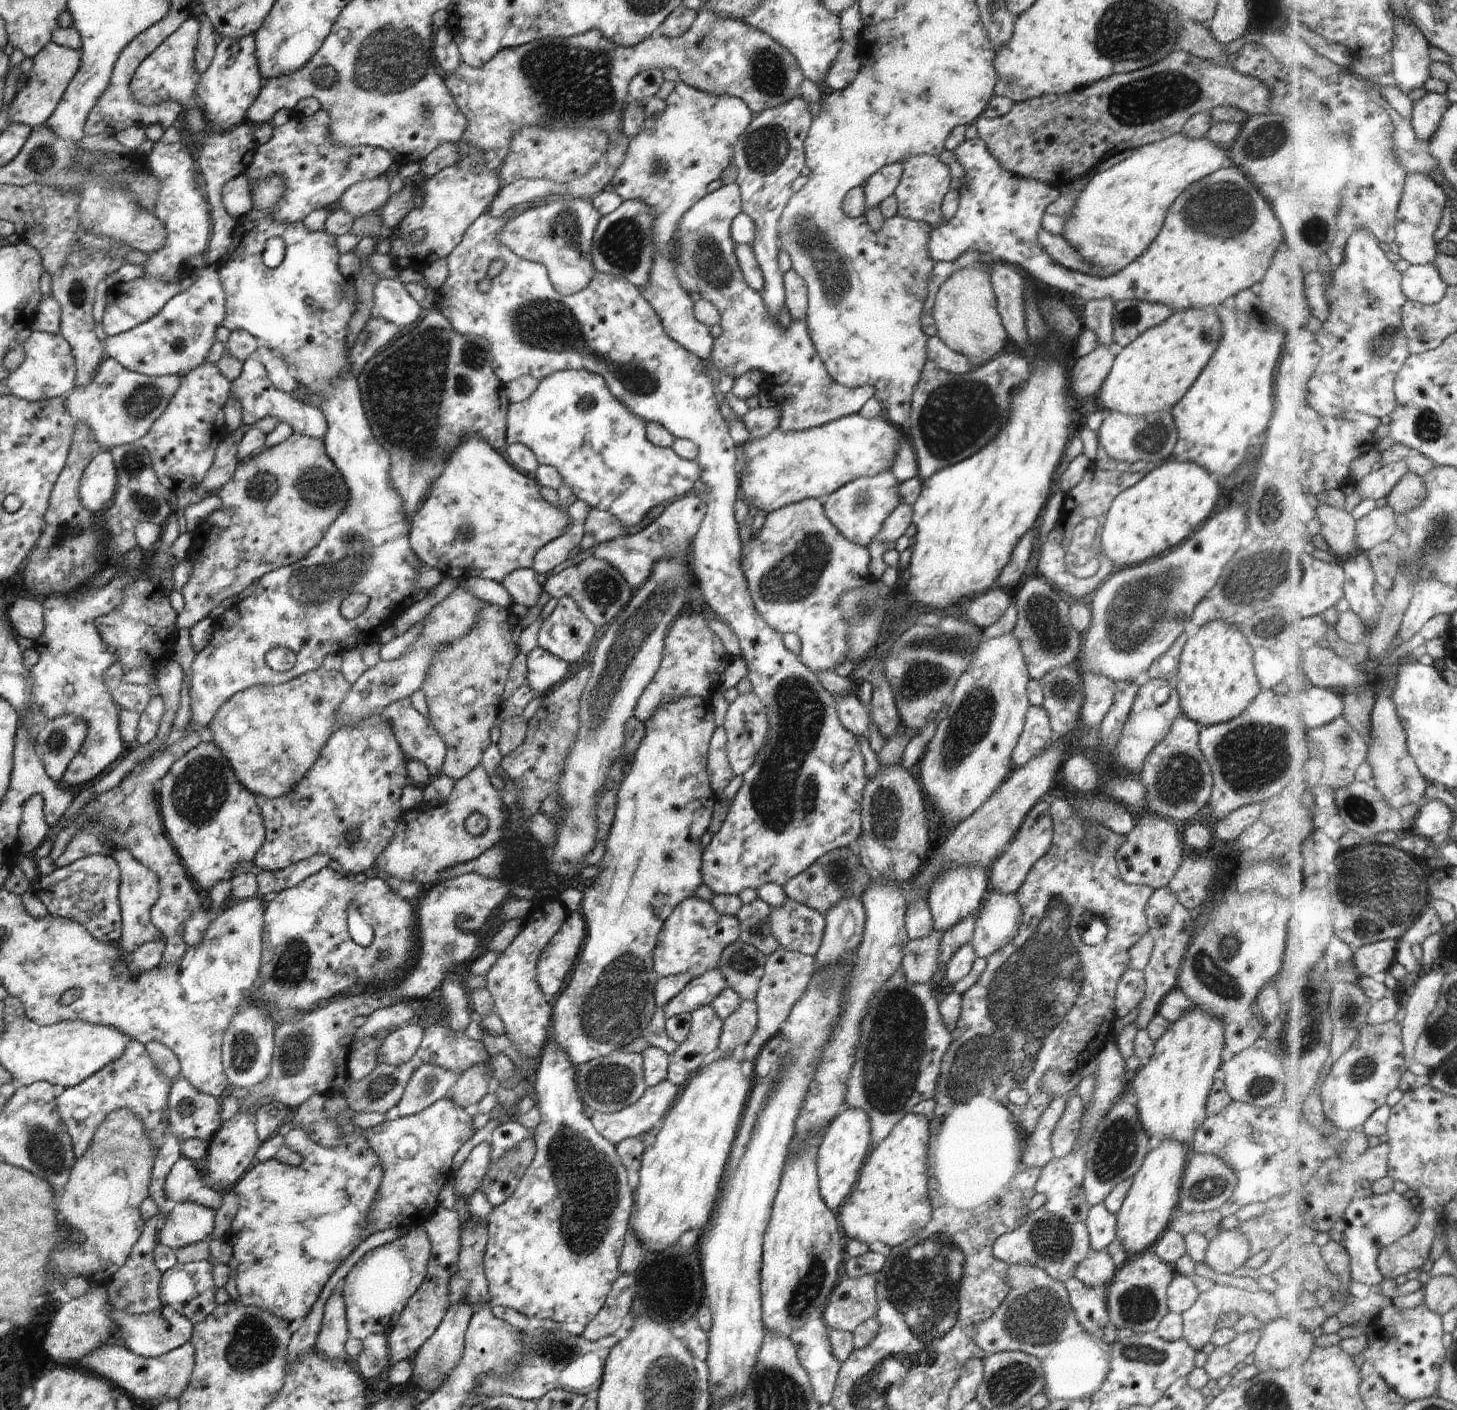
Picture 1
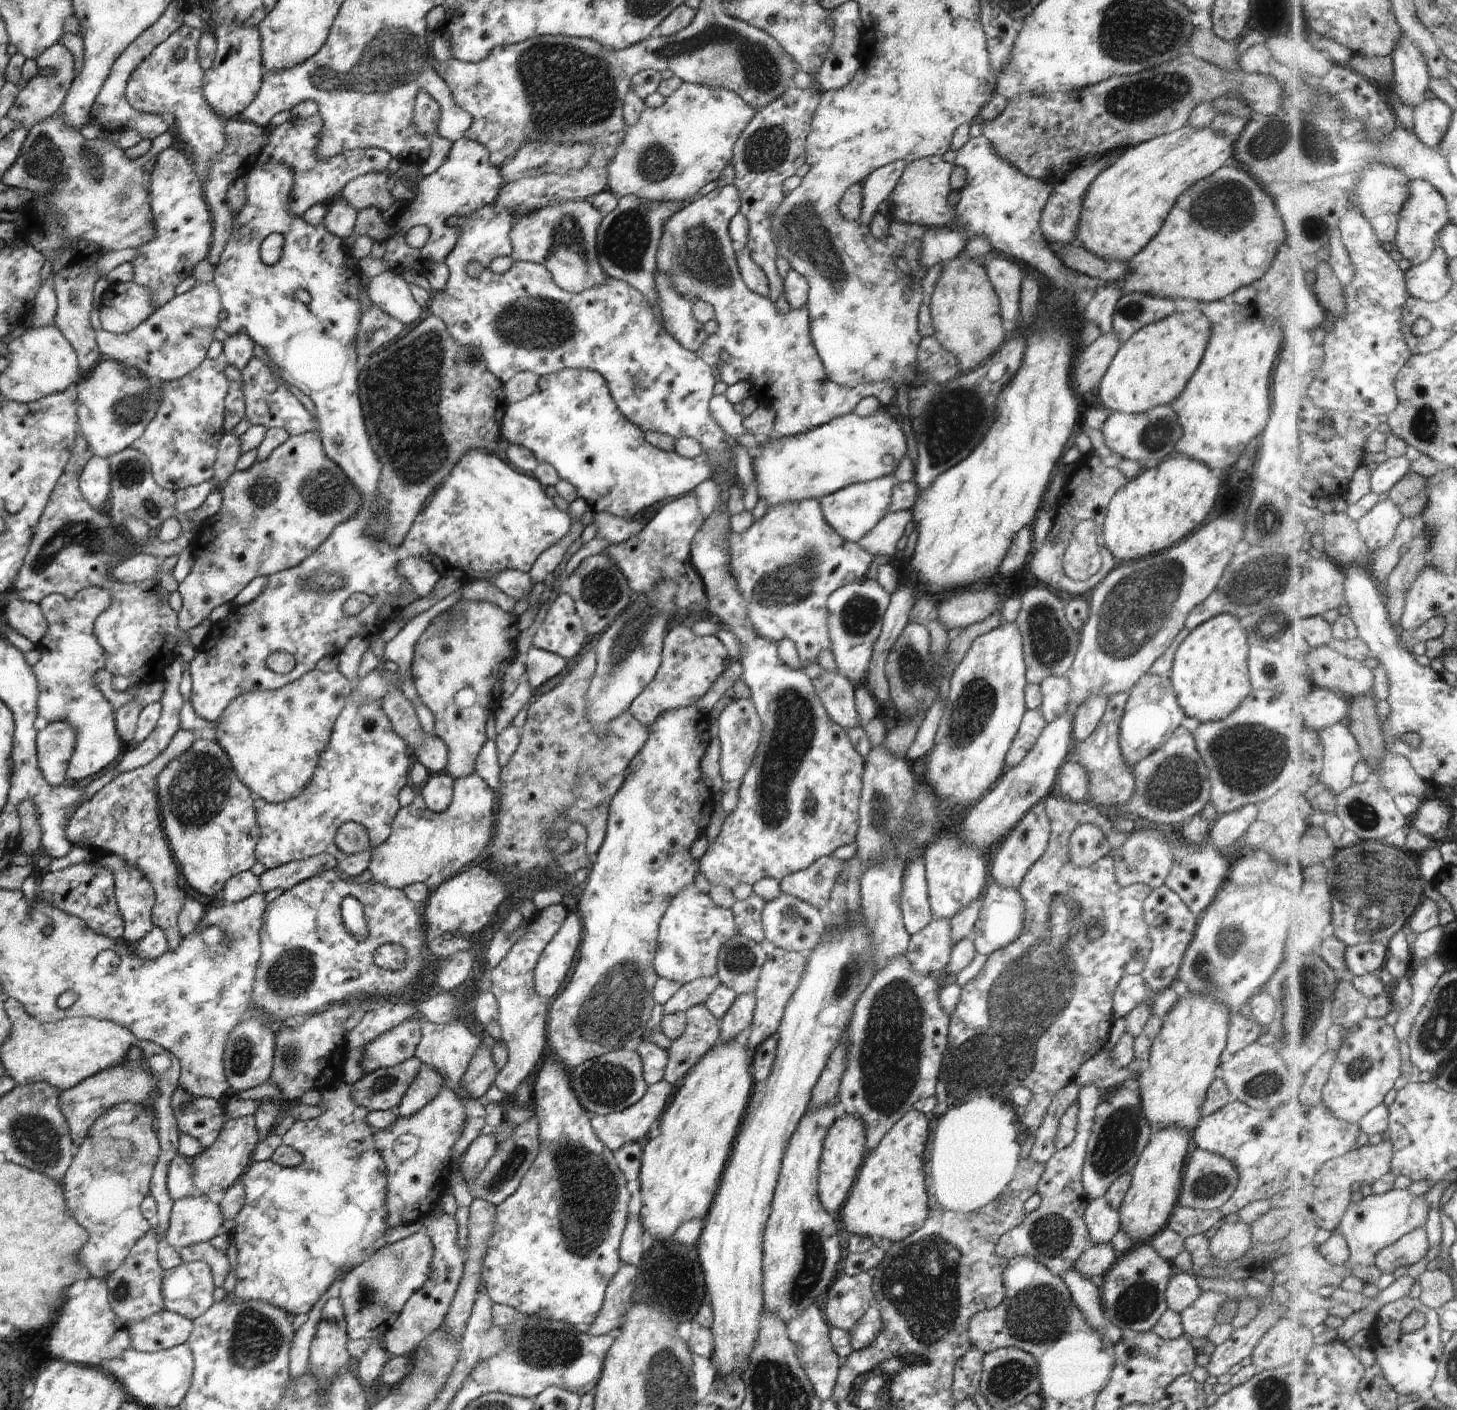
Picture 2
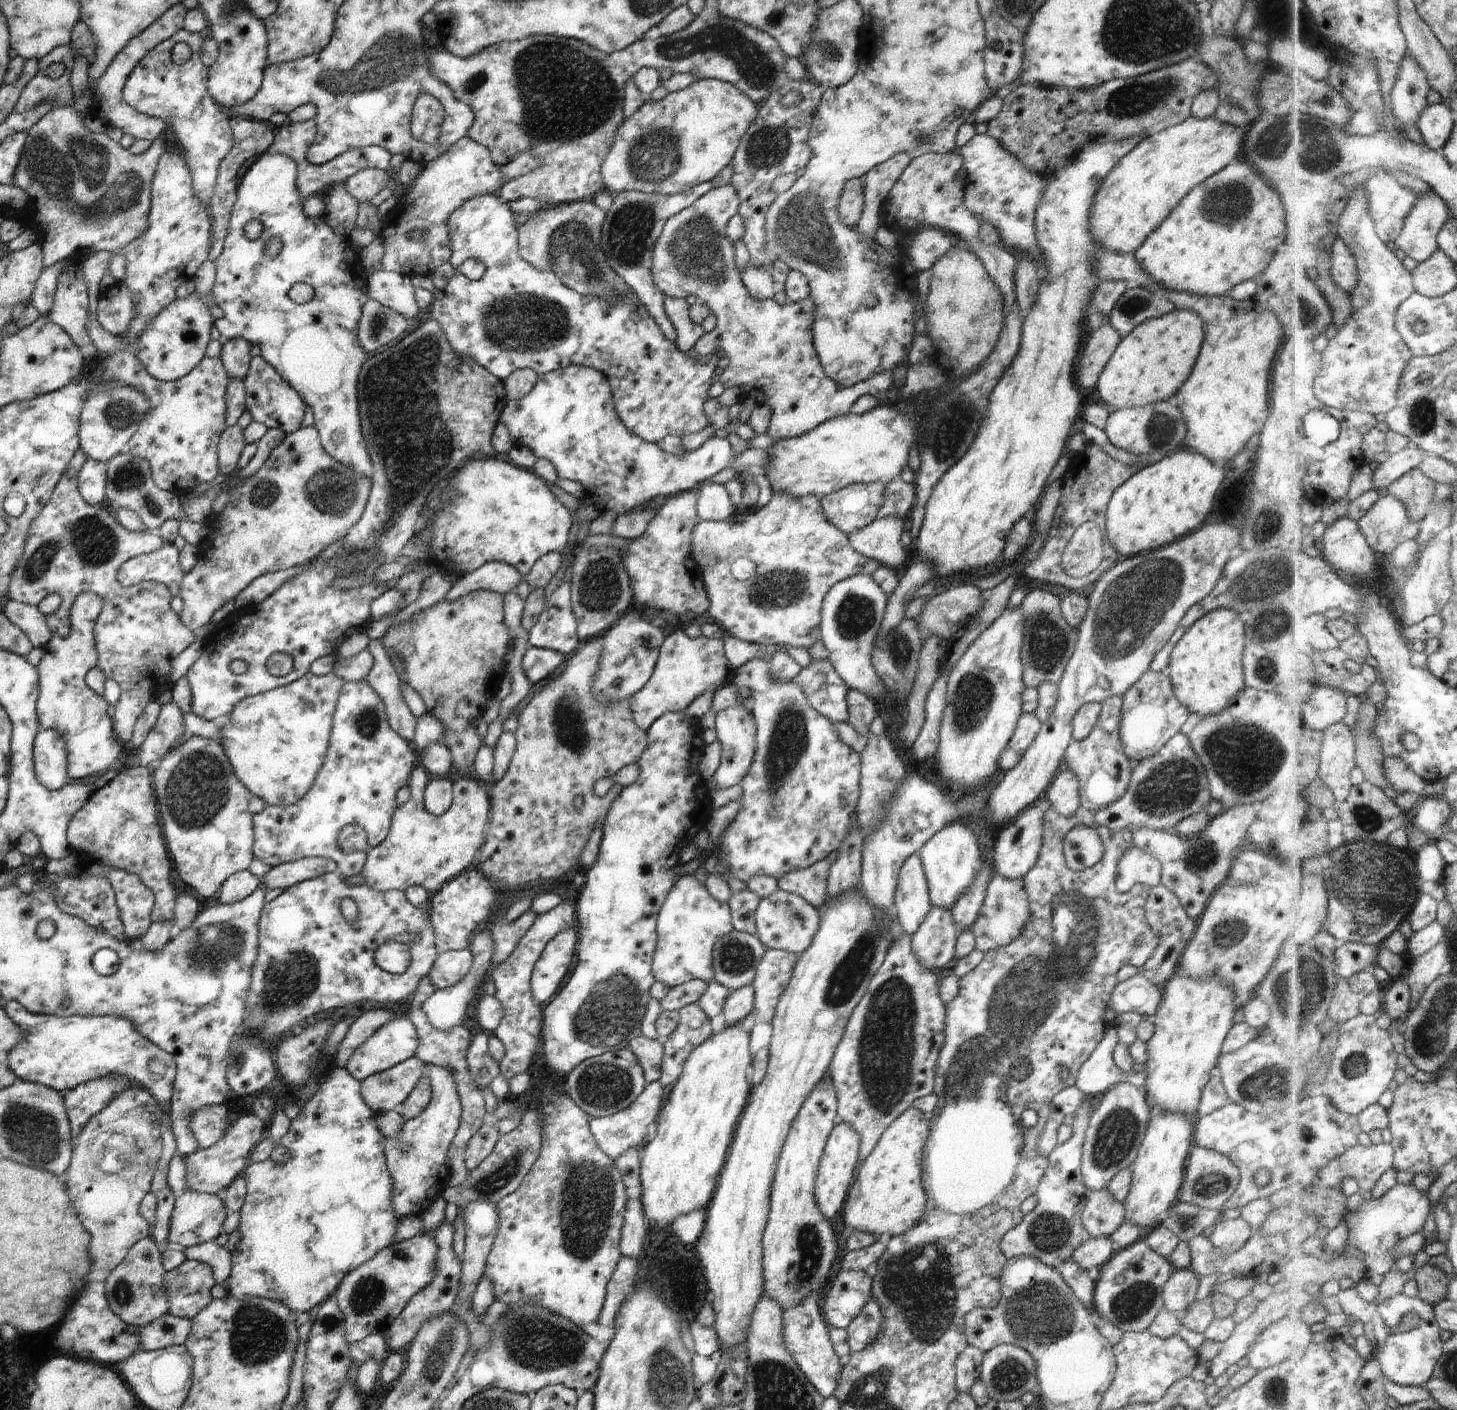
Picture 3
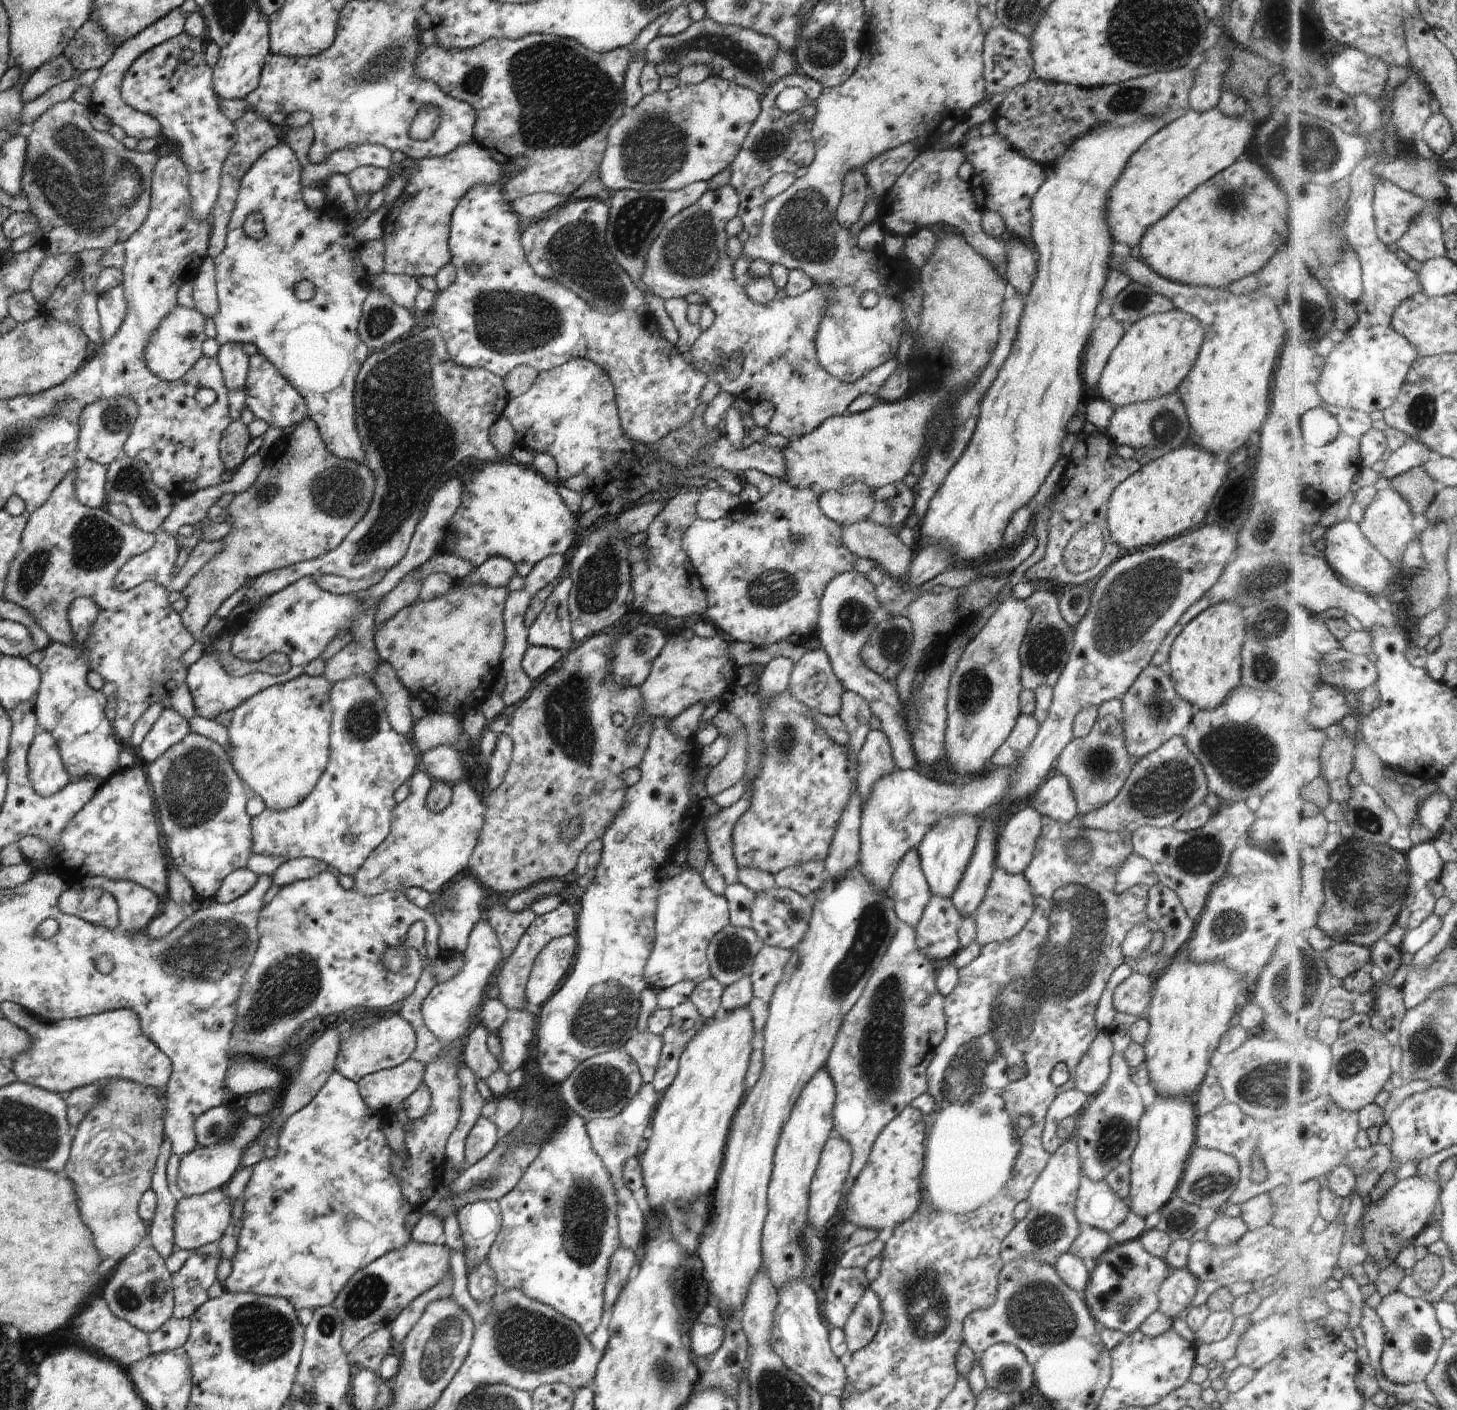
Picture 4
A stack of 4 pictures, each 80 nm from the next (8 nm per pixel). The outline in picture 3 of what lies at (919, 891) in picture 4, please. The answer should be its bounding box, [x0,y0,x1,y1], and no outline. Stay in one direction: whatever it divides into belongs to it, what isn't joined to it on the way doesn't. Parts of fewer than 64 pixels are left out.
[894,853,930,934]

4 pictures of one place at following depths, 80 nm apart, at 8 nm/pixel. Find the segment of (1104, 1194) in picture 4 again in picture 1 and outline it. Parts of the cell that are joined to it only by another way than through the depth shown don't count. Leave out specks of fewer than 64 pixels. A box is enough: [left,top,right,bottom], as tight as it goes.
[1086,1204,1117,1250]

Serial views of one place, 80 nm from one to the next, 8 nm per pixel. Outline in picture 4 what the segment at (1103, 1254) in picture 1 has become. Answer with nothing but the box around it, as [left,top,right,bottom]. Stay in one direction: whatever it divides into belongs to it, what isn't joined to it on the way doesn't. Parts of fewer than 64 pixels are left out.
[1069,1226,1116,1262]

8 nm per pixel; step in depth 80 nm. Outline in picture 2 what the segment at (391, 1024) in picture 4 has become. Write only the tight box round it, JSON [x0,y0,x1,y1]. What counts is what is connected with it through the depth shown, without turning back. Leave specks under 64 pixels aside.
[361,1018,421,1074]

